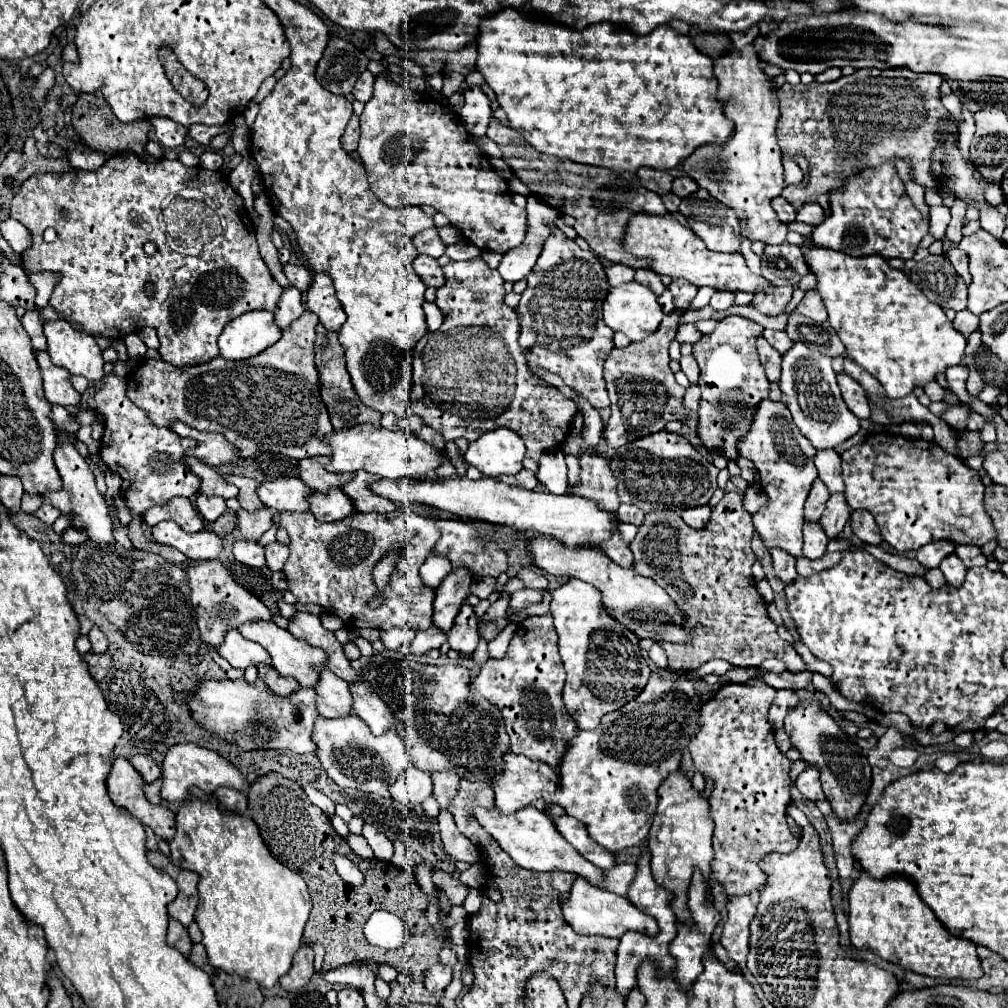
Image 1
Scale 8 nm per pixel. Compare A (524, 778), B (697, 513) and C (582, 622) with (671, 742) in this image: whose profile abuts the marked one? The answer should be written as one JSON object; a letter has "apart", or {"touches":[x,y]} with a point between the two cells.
{"A":{"touches":[557,785]},"B":"apart","C":{"touches":[618,708]}}

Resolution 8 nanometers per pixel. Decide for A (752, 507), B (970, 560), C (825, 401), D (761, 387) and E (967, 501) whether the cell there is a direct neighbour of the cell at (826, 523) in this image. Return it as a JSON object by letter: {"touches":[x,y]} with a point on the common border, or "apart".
{"A":"apart","B":"apart","C":"apart","D":"apart","E":{"touches":[846,502]}}

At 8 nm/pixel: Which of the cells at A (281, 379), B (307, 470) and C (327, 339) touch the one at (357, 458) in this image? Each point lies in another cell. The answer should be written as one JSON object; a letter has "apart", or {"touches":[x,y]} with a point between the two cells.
{"A":{"touches":[327,444]},"B":{"touches":[335,472]},"C":{"touches":[358,424]}}

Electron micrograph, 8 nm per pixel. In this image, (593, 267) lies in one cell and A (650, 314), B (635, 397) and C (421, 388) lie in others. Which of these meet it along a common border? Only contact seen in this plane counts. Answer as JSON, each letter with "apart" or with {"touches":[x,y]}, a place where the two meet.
{"A":{"touches":[602,314]},"B":{"touches":[603,378]},"C":{"touches":[519,343]}}

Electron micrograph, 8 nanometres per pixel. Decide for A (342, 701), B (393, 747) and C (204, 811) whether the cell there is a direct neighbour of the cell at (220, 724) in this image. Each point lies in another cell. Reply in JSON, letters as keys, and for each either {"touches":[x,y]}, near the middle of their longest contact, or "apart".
{"A":{"touches":[315,701]},"B":{"touches":[311,735]},"C":"apart"}

